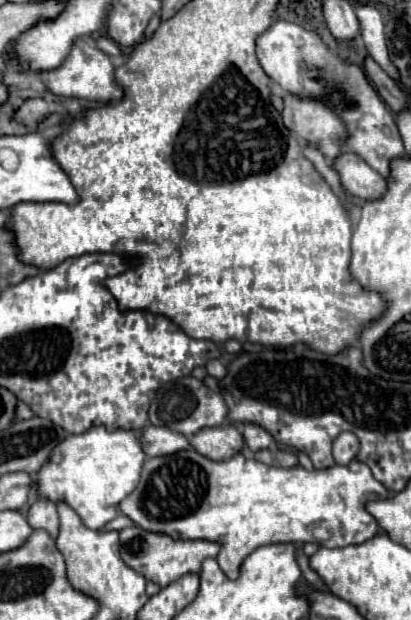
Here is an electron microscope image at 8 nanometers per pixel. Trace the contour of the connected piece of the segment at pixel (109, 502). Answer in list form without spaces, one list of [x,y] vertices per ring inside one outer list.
[[[98,426],[82,434],[68,434],[68,438],[52,450],[52,458],[32,474],[32,482],[38,486],[38,498],[68,502],[68,506],[80,514],[84,526],[98,530],[118,514],[116,504],[136,488],[144,458],[136,432],[108,432],[104,426]]]

